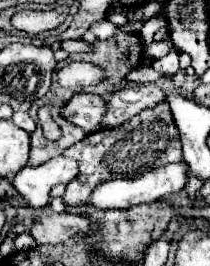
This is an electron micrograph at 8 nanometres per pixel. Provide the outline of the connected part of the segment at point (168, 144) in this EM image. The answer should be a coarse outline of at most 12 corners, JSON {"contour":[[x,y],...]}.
{"contour":[[164,102],[66,148],[80,164],[64,200],[180,162]]}

